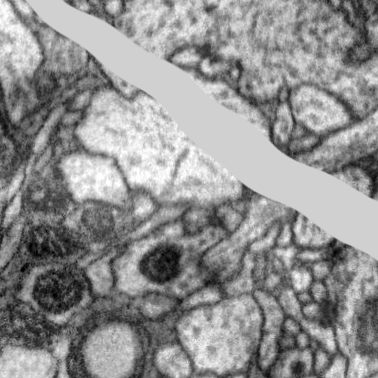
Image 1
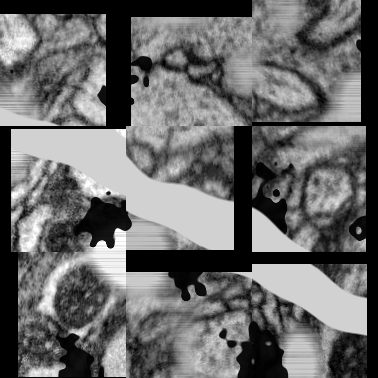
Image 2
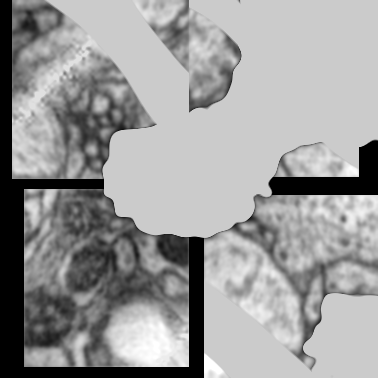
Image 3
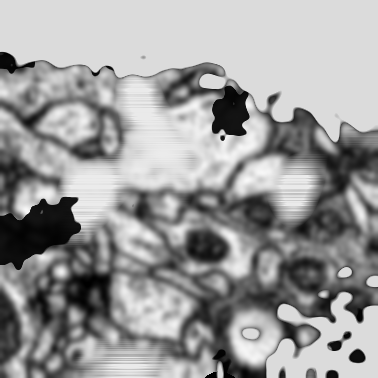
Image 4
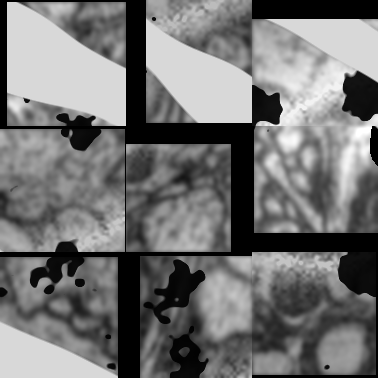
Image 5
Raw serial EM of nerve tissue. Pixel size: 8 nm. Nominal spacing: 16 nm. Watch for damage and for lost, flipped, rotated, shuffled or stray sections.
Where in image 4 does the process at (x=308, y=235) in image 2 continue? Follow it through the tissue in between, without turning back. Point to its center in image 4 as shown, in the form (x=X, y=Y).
(x=60, y=271)

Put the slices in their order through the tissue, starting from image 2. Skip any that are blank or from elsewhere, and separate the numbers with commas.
2, 5, 1, 3, 4

